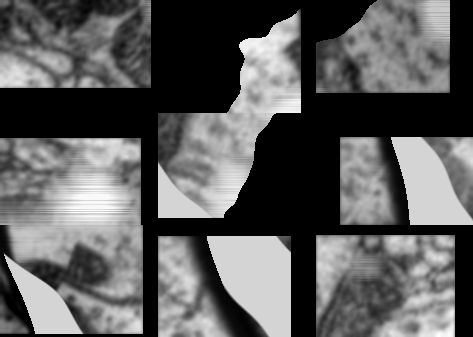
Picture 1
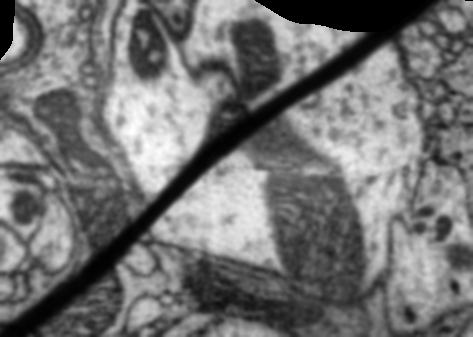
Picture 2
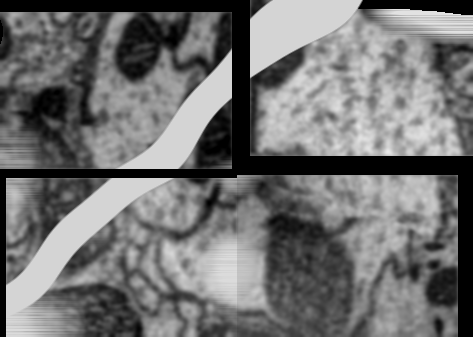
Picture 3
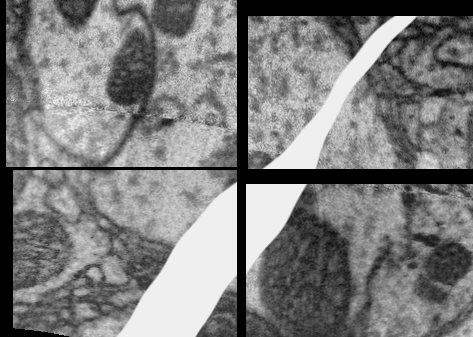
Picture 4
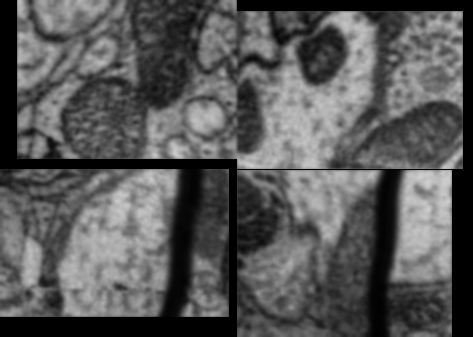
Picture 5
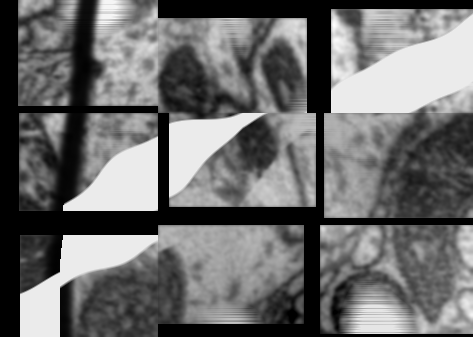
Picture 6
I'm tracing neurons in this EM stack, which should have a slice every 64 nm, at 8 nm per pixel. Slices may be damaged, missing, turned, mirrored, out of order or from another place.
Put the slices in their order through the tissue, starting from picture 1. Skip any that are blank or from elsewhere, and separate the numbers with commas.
1, 2, 3, 4, 5, 6

